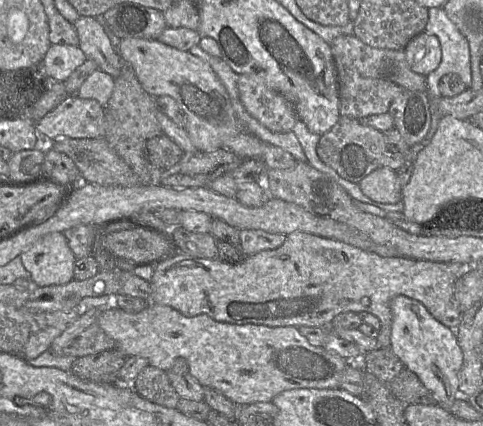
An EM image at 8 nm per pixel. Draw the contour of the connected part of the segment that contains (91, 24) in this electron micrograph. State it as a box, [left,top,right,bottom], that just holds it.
[73,16,125,78]

